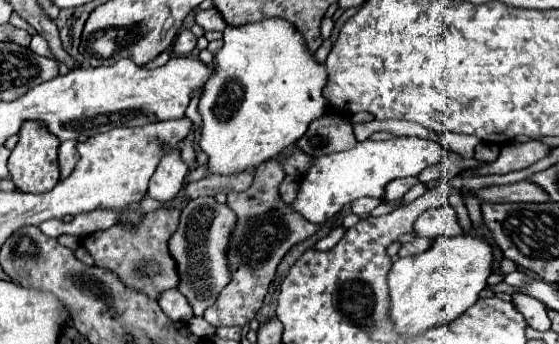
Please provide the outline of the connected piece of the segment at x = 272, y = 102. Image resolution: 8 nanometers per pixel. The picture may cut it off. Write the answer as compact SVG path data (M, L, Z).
M282 19L254 25L226 27L224 47L218 51L216 75L200 95L200 149L208 155L208 175L234 175L256 169L284 147L294 145L308 125L324 113L324 65L306 51L298 31Z

